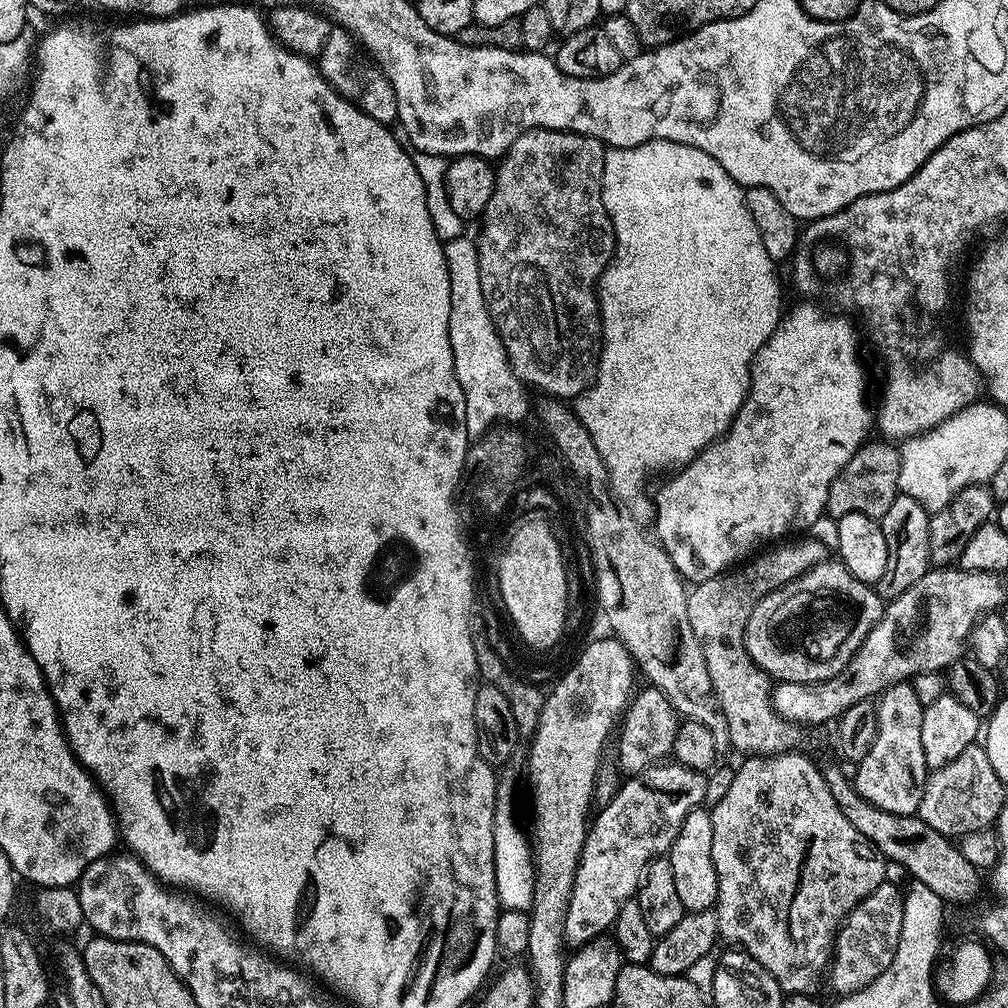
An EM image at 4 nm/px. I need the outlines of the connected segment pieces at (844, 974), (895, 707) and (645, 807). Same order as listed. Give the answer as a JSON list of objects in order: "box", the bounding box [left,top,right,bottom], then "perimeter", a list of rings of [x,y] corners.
[{"box":[826,882,903,997],"perimeter":[[[885,882],[845,916],[843,924],[834,933],[830,967],[826,972],[828,984],[837,997],[861,992],[886,970],[886,966],[890,966],[890,962],[894,962],[894,950],[898,950],[898,938],[902,934],[903,905],[903,891],[891,882]]]},{"box":[854,683,930,816],"perimeter":[[[911,683],[891,684],[881,692],[876,704],[876,737],[866,754],[858,762],[857,776],[854,781],[858,794],[866,798],[874,806],[886,810],[890,814],[899,816],[914,816],[920,811],[922,794],[930,775],[930,769],[926,762],[926,754],[922,754],[922,714],[924,713],[922,702],[918,702],[918,694],[914,694]]]},{"box":[566,762,706,946],"perimeter":[[[661,762],[652,765],[652,767],[647,768],[645,772],[639,772],[637,776],[625,779],[623,781],[625,784],[617,790],[612,796],[612,801],[601,810],[600,813],[595,813],[594,819],[591,821],[588,837],[584,840],[584,849],[580,855],[580,865],[578,870],[574,874],[574,886],[572,887],[572,897],[570,898],[570,906],[568,907],[568,931],[566,933],[566,940],[569,945],[572,946],[583,946],[591,942],[591,940],[599,940],[605,935],[604,932],[613,927],[616,923],[616,915],[618,910],[622,910],[622,906],[627,900],[633,899],[635,897],[640,881],[644,878],[644,870],[648,867],[651,860],[663,857],[672,848],[672,843],[674,838],[678,838],[678,830],[682,826],[682,822],[686,818],[686,814],[690,814],[690,810],[701,807],[704,804],[704,795],[706,794],[706,776],[705,773],[695,772],[690,770],[686,766],[675,762]]]}]

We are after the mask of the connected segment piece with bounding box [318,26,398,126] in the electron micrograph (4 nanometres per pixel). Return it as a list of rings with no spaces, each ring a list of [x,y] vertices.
[[[333,27],[330,38],[326,38],[326,46],[322,46],[320,51],[318,67],[326,82],[330,82],[338,95],[344,96],[351,104],[356,104],[366,114],[370,114],[370,118],[389,126],[397,123],[398,98],[394,98],[394,90],[384,77],[384,71],[365,55],[356,37],[345,28]]]

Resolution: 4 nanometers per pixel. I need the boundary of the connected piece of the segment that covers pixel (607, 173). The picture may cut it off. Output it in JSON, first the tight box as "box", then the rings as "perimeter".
{"box":[574,140,782,486],"perimeter":[[[651,140],[633,148],[608,148],[604,154],[604,169],[602,170],[600,193],[602,194],[602,202],[608,211],[612,229],[616,235],[616,251],[611,262],[608,264],[607,270],[600,275],[598,285],[600,321],[602,322],[602,330],[604,331],[604,343],[600,345],[600,365],[596,371],[596,378],[592,387],[586,389],[580,396],[575,397],[574,411],[577,418],[582,422],[582,426],[586,426],[590,438],[594,438],[594,446],[598,446],[598,454],[602,454],[609,480],[612,481],[613,485],[620,486],[620,484],[640,483],[644,478],[644,472],[650,471],[651,468],[668,468],[671,464],[676,464],[675,466],[687,464],[707,444],[712,444],[715,440],[720,439],[732,427],[732,420],[738,414],[740,407],[743,406],[744,400],[748,397],[748,386],[752,382],[752,359],[756,356],[756,351],[772,337],[774,330],[782,323],[782,308],[780,312],[780,280],[776,277],[778,264],[777,261],[770,258],[770,254],[766,254],[766,246],[762,246],[762,238],[758,235],[758,226],[754,226],[754,218],[750,218],[750,210],[746,210],[746,202],[744,201],[745,189],[734,178],[730,178],[730,174],[726,170],[722,170],[722,166],[718,166],[718,162],[714,158],[710,158],[710,154],[706,154],[694,146],[686,146],[685,144],[670,142],[669,140]]]}

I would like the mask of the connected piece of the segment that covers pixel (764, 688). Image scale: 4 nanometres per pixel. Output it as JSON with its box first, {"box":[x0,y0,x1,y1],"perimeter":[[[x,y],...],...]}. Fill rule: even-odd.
{"box":[688,538,829,754],"perimeter":[[[804,538],[777,543],[764,550],[769,552],[761,551],[757,560],[749,559],[714,578],[703,580],[688,593],[690,630],[694,630],[694,638],[698,638],[702,646],[702,654],[706,654],[706,670],[710,670],[714,694],[722,714],[726,714],[732,748],[743,754],[775,754],[789,747],[789,725],[772,709],[770,677],[750,659],[744,645],[744,631],[754,606],[758,606],[762,597],[829,559],[829,549],[822,543],[811,538],[800,539]]]}

